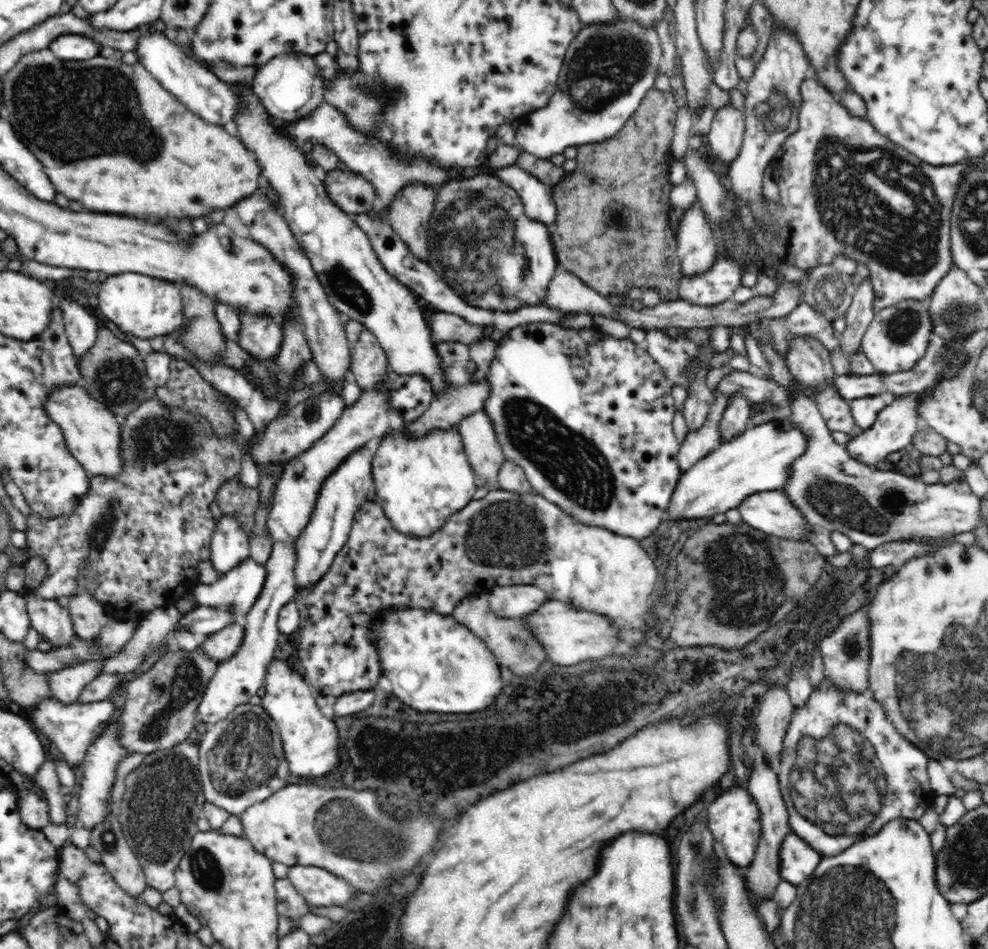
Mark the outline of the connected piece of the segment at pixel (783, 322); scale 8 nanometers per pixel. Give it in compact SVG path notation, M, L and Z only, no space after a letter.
M805 302L783 318L766 318L735 328L736 337L744 340L745 331L750 332L759 346L762 341L772 341L784 360L787 344L796 335L816 337L830 352L840 345L841 340L841 335L832 327L832 321L824 319L822 313L814 311Z

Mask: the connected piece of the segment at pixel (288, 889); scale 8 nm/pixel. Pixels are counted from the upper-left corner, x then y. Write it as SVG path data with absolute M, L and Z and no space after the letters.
M278 878L274 882L276 892L276 909L278 917L286 917L292 920L292 928L298 929L298 920L311 914L307 901L296 891L292 882L287 878Z

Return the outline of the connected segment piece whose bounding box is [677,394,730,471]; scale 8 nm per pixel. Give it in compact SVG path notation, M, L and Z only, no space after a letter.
M718 394L704 425L698 431L690 432L684 438L677 459L680 469L686 471L692 468L696 462L711 454L721 445L719 425L722 413L728 408L728 400L730 400L730 395Z

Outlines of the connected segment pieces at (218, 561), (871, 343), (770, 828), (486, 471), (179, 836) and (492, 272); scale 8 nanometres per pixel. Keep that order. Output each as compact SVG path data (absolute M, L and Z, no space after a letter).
M222 515L215 521L210 548L212 567L224 574L249 556L249 534L232 515Z
M902 299L888 308L875 311L872 322L861 338L861 350L874 365L876 373L892 374L914 368L928 348L933 322L921 301Z
M758 756L758 759L755 760L746 788L758 805L761 820L761 837L758 848L754 860L749 864L744 874L747 888L753 896L753 902L758 904L761 897L773 899L776 886L782 882L779 868L779 850L786 835L794 832L789 825L789 812L781 795L778 775L766 763L766 760L763 760L763 756Z
M478 410L459 424L459 434L478 485L487 484L489 491L498 489L497 476L505 462L502 447L496 439L496 428L488 413Z
M198 722L188 738L172 749L158 749L146 754L142 763L125 777L125 793L121 800L118 820L130 849L139 858L146 875L147 886L158 891L170 890L175 887L175 870L188 850L190 841L199 830L196 821L203 812L205 796L199 778L199 742L207 731L208 724Z
M485 159L482 165L472 166L472 168L456 168L454 171L459 175L459 178L448 180L443 187L438 189L433 215L430 218L430 222L428 222L428 239L432 242L429 252L429 265L445 282L450 282L450 277L455 280L453 289L461 298L465 298L468 294L483 296L487 293L487 290L493 286L495 293L496 289L499 289L502 300L507 306L507 312L515 311L527 305L538 305L541 303L541 300L544 300L548 283L552 280L554 273L559 268L555 250L553 249L553 242L551 241L550 227L543 222L535 221L526 216L518 194L495 176L494 170L490 168L490 166L488 167L487 159Z

